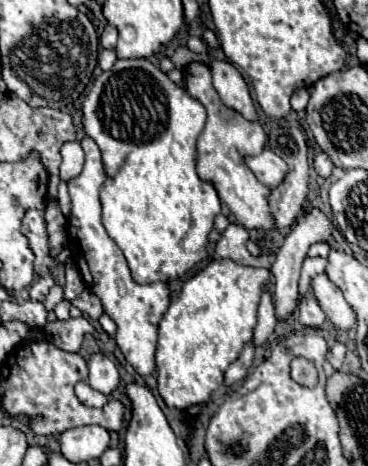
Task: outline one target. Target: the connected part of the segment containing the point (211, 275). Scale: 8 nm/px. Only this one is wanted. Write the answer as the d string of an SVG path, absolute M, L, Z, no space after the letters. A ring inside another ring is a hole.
M212 259L202 271L198 271L182 285L180 295L172 299L158 329L158 349L156 349L158 391L168 407L184 411L190 405L198 405L204 399L208 399L224 383L226 367L238 359L244 345L252 339L260 295L268 279L270 279L268 269L240 265L232 259Z

